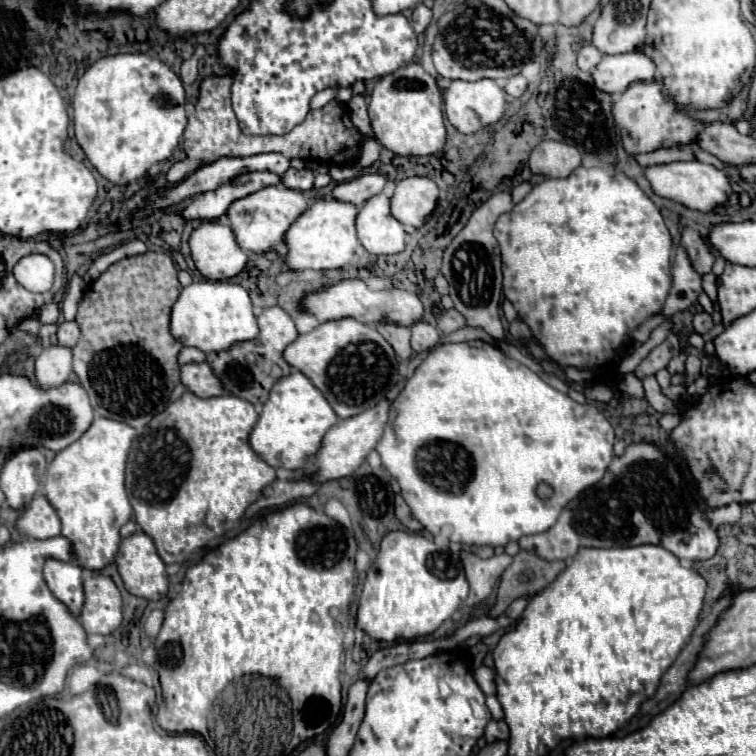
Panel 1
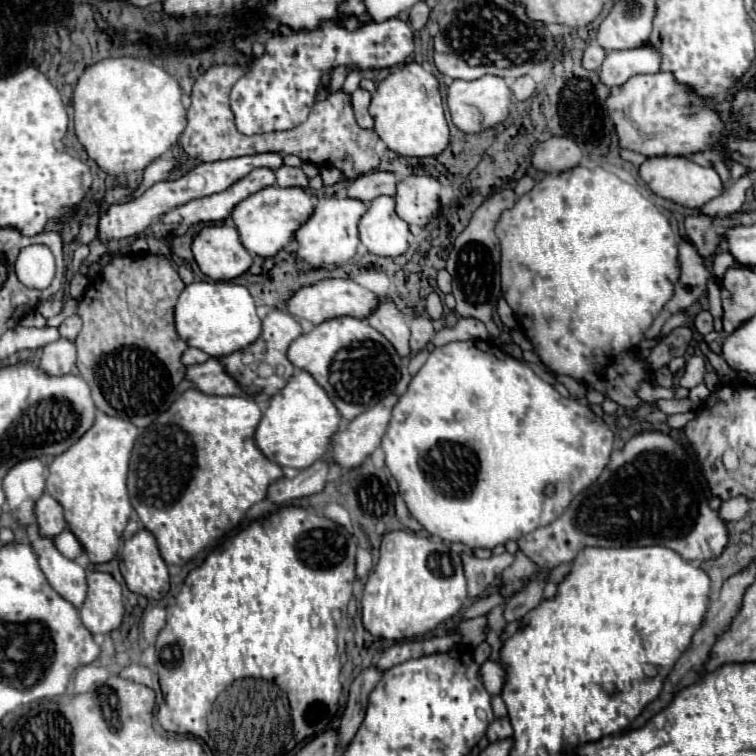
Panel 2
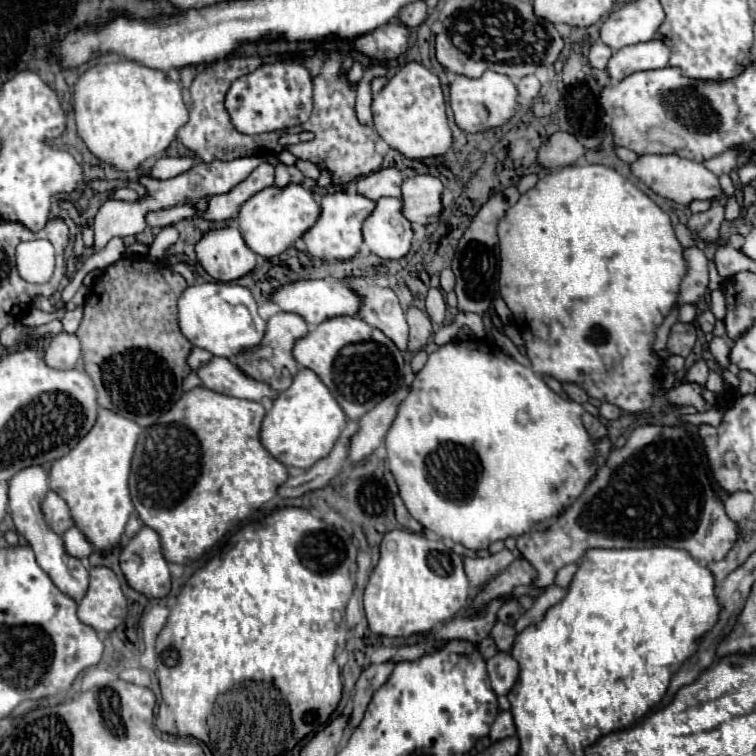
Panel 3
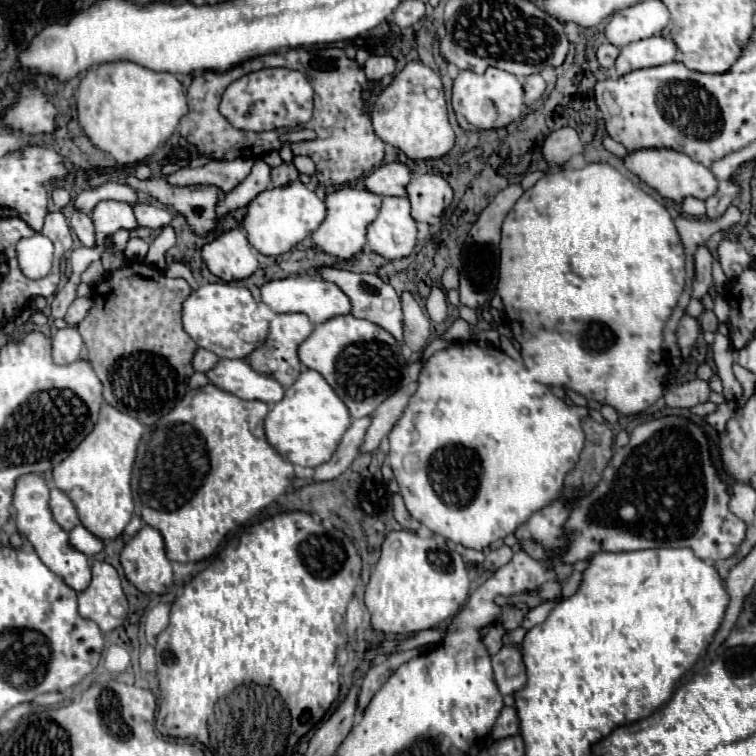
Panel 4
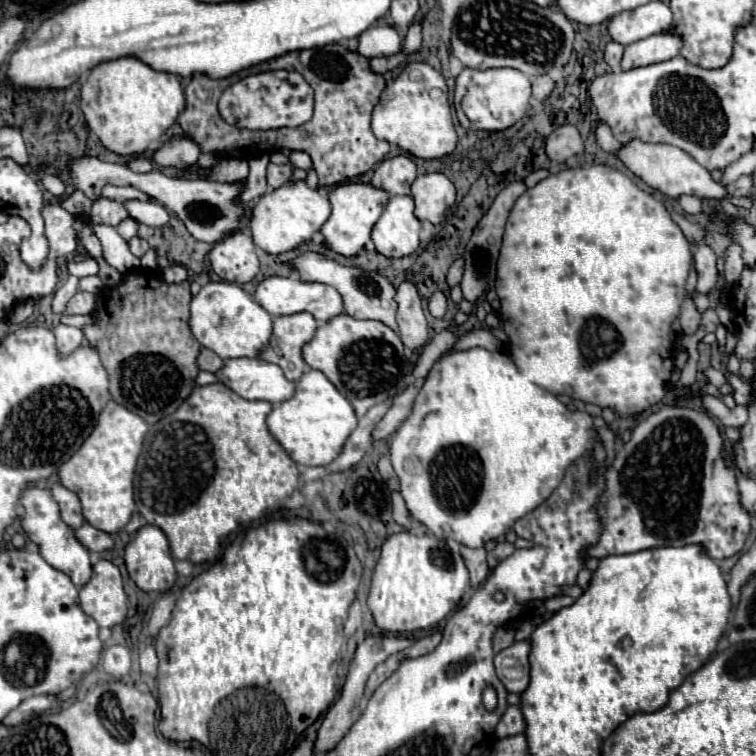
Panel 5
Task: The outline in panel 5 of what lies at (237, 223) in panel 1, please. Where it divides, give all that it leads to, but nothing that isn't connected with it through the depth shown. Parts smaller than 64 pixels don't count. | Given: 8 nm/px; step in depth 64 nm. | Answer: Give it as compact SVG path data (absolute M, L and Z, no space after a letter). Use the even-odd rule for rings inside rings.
M290 180L258 200L258 204L252 210L250 230L256 246L266 250L268 254L282 254L308 242L312 234L322 228L328 216L330 202L326 196L322 196L318 190L308 188L308 184L302 180Z

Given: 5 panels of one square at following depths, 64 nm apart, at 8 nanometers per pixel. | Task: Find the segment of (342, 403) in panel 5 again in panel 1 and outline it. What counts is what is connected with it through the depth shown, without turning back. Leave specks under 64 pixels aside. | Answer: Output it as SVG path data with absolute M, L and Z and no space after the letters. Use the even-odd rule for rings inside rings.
M294 370L290 376L280 378L280 382L270 390L270 398L266 400L264 410L250 434L250 446L270 466L302 470L314 462L324 434L338 422L340 418L326 402L324 394L310 382L310 378Z

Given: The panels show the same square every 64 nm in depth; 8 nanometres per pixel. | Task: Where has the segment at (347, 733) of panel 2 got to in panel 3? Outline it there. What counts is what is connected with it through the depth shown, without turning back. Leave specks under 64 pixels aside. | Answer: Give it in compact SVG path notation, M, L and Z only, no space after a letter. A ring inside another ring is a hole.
M388 660L388 662L382 662L378 666L368 666L362 672L360 680L356 682L356 690L354 690L354 698L352 698L352 714L350 714L350 724L352 726L360 724L370 698L388 680L388 676L394 670L394 666L396 666L396 662Z

